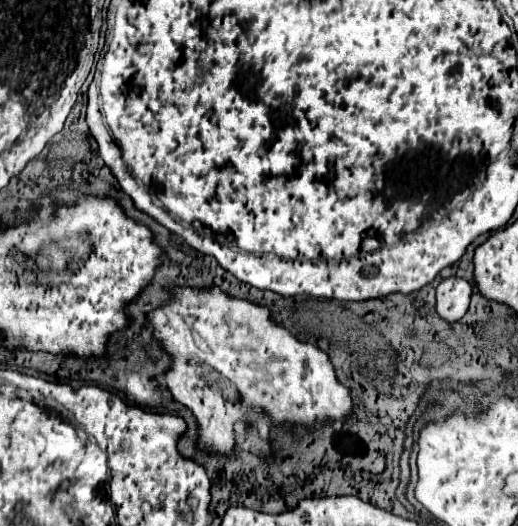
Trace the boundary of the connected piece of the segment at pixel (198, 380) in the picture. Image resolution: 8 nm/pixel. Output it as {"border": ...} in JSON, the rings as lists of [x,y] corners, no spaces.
{"border":[[[190,287],[172,289],[174,297],[168,305],[154,309],[148,319],[154,327],[154,337],[162,347],[172,355],[172,367],[158,377],[160,385],[168,387],[172,397],[186,405],[198,419],[198,443],[206,451],[220,455],[234,453],[234,425],[250,423],[250,409],[260,405],[264,407],[272,423],[292,421],[298,425],[314,425],[316,421],[334,421],[346,419],[352,413],[350,391],[340,385],[336,379],[334,367],[324,351],[308,343],[294,339],[284,327],[278,327],[266,307],[254,305],[246,299],[228,297],[222,289],[204,289],[196,291]]]}

